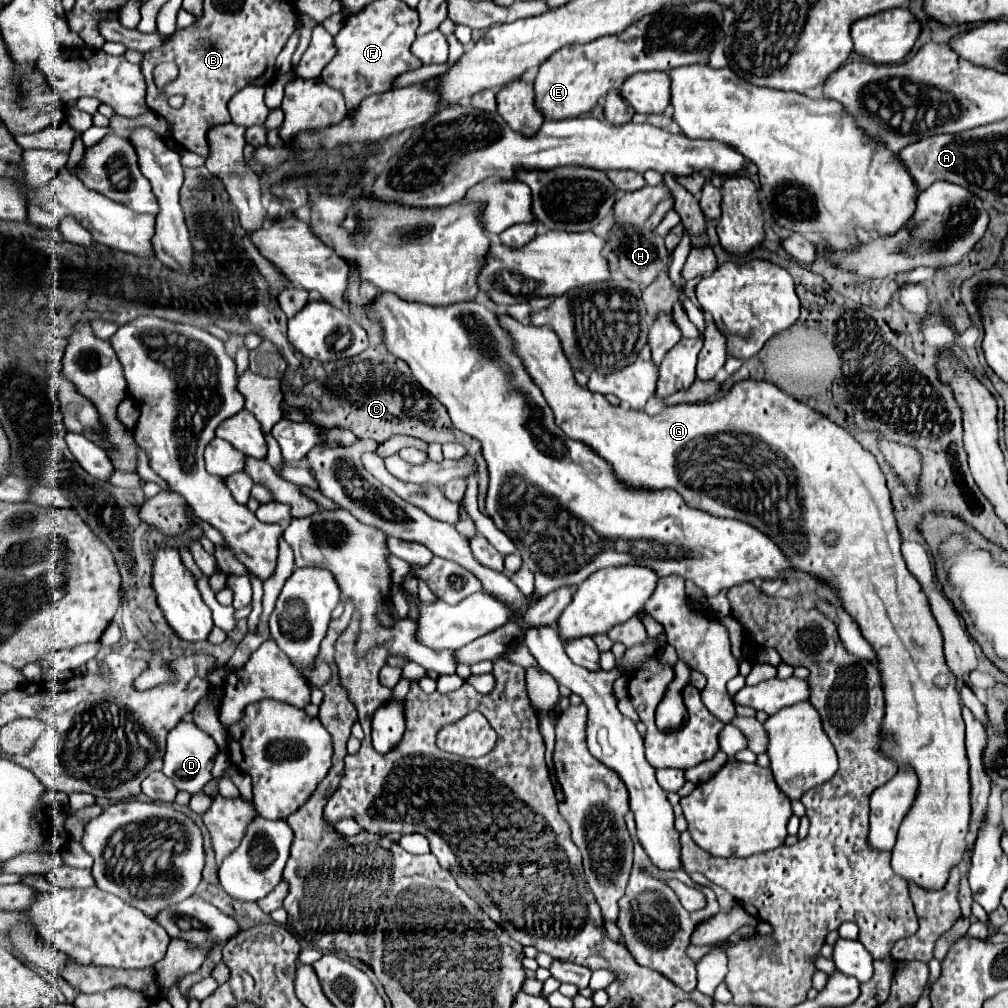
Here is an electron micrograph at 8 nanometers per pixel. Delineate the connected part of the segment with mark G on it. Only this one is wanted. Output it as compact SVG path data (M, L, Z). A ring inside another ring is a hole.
M500 314L500 324L504 326L504 330L508 330L512 342L514 342L514 352L522 358L524 366L528 368L528 374L532 376L532 380L536 382L536 386L542 390L548 406L552 408L554 416L556 416L556 424L560 424L560 428L566 432L568 438L572 440L580 440L584 442L588 448L592 448L598 456L602 456L602 460L606 460L612 468L612 472L616 472L616 478L626 484L628 488L644 488L644 490L664 490L664 488L672 488L676 490L684 502L690 508L698 508L698 510L706 510L714 516L722 516L722 518L736 518L742 522L748 522L752 526L756 526L758 530L762 530L766 536L770 536L782 550L784 554L790 558L790 562L810 574L816 574L824 580L828 580L832 586L836 586L840 590L840 598L844 608L852 614L852 618L858 622L860 632L864 634L864 638L872 644L872 648L878 654L878 662L880 662L880 672L882 672L882 684L884 684L884 698L886 698L886 716L884 716L884 736L890 736L890 742L884 742L882 748L896 758L898 766L912 766L918 774L920 780L920 788L918 788L918 796L916 802L912 806L912 810L908 812L908 816L904 818L900 832L898 832L898 842L892 850L892 870L902 876L904 880L912 880L922 888L942 888L944 882L950 876L950 870L960 864L964 850L966 850L966 834L968 834L968 826L970 826L970 780L968 780L968 758L966 758L966 748L964 748L964 720L962 720L962 702L960 702L960 694L956 690L956 678L954 674L948 670L946 660L944 660L944 650L942 650L942 634L940 628L930 612L930 604L926 594L920 588L920 582L908 572L902 552L900 552L900 532L896 528L896 520L892 514L892 502L890 502L890 492L886 488L886 478L874 458L872 452L864 450L844 428L840 428L838 424L830 422L824 414L820 414L818 410L806 406L804 402L794 400L792 396L786 396L784 392L780 392L774 384L764 382L764 380L742 380L736 382L722 398L716 398L714 402L704 402L704 404L678 404L678 406L668 406L664 408L660 414L646 414L644 410L624 410L620 406L612 406L602 394L590 392L588 388L582 388L574 382L574 374L572 368L560 348L560 340L558 336L550 330L550 328L536 328L536 326L526 326L514 318L510 318L508 314ZM832 530L838 534L838 544L836 546L828 546L824 544L824 536L826 532ZM938 676L946 676L946 686L940 688L938 686Z

